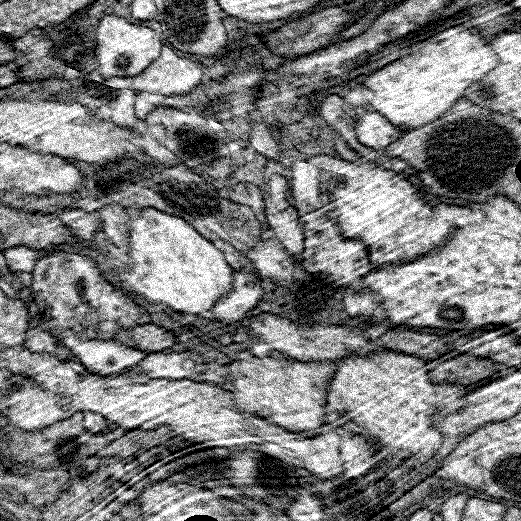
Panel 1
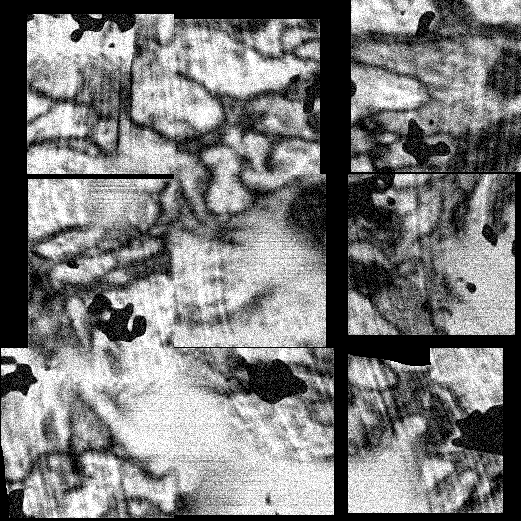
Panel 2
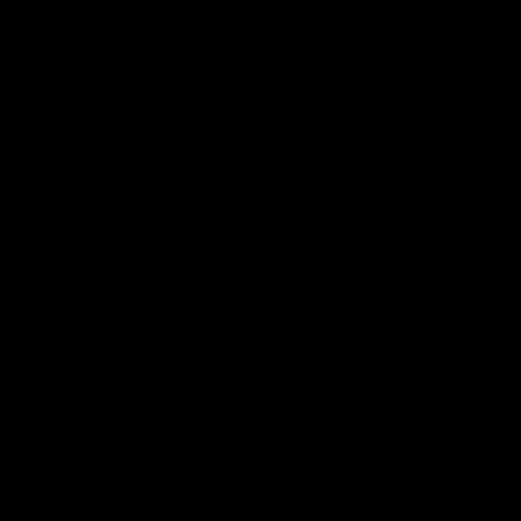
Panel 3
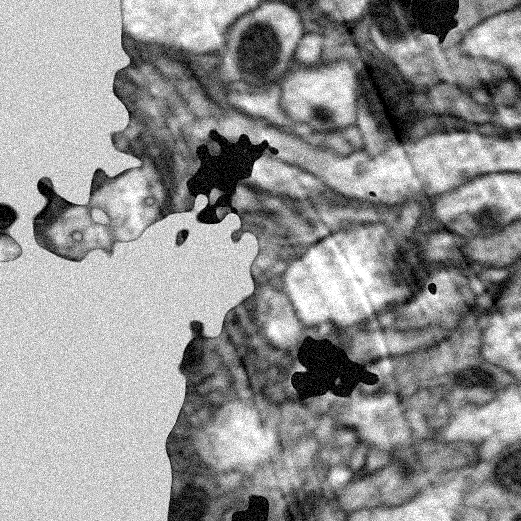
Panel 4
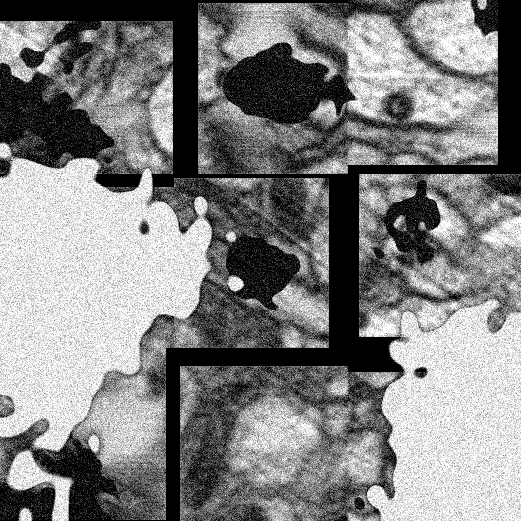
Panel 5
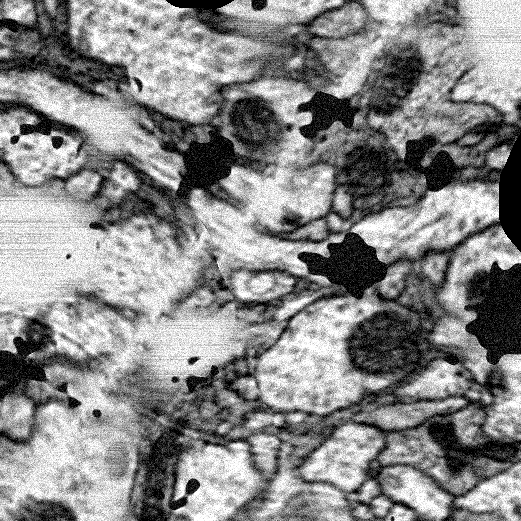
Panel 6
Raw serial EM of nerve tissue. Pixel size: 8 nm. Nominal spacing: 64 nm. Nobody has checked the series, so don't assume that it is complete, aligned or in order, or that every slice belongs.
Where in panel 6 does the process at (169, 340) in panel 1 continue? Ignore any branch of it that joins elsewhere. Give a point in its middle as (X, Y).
(399, 416)

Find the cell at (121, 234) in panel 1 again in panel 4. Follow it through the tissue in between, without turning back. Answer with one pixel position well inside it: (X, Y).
(407, 219)

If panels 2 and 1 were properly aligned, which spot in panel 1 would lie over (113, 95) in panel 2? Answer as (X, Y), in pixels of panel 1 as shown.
(209, 348)

